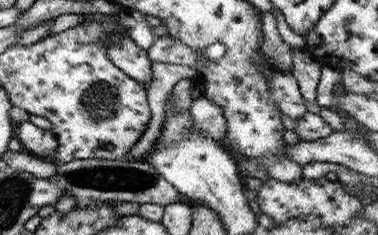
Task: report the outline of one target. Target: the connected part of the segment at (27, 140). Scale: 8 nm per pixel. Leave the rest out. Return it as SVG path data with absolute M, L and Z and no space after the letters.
M29 121L16 124L16 139L22 143L24 152L30 156L53 161L56 153L56 139L48 130L40 130Z

